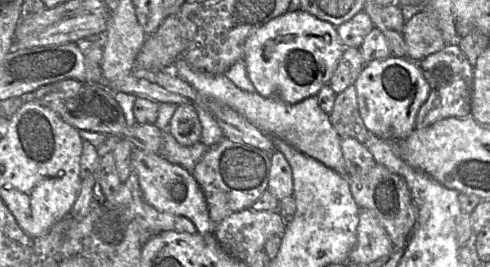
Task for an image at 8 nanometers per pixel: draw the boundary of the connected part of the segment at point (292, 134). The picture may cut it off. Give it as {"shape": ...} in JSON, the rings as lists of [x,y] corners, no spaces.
{"shape":[[[181,55],[177,57],[171,70],[201,95],[230,107],[269,136],[274,134],[280,137],[302,153],[318,160],[341,176],[348,177],[341,148],[342,138],[333,127],[330,115],[320,108],[317,96],[311,96],[298,103],[289,104],[277,98],[264,97],[257,92],[247,92],[237,87],[225,74],[216,75],[193,69]]]}

